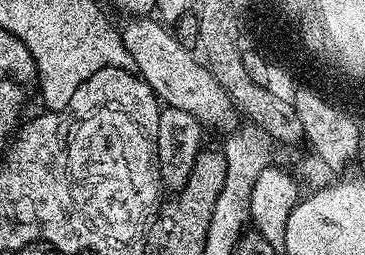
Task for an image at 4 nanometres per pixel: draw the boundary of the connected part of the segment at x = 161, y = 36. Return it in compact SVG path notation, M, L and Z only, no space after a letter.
M150 16L136 17L128 20L128 25L121 29L123 46L127 49L130 62L133 65L135 63L138 76L142 77L164 106L193 115L204 127L216 125L223 129L233 124L237 109L225 87L194 52L181 47L174 32L166 24L151 20Z

